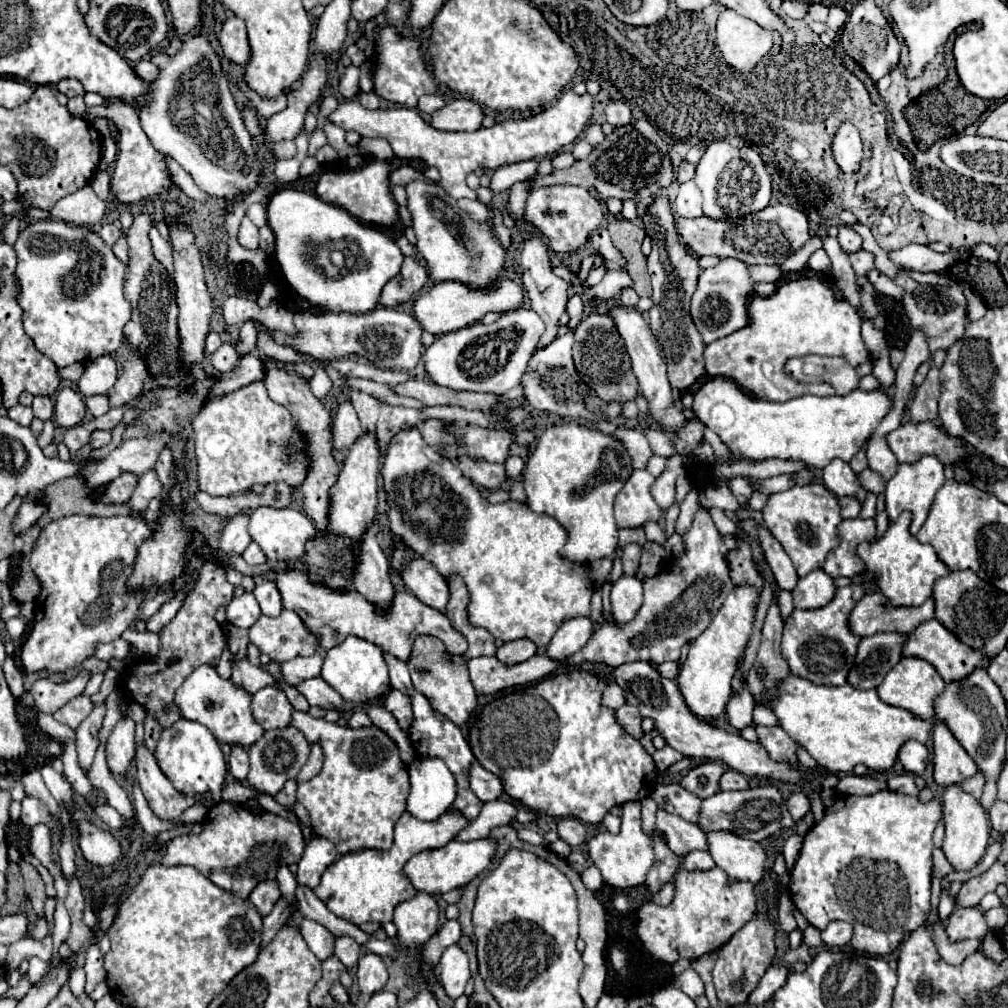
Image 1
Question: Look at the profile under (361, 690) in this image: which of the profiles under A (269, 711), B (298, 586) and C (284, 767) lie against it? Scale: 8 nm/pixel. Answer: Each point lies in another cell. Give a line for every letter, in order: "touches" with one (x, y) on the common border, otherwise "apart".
A: apart
B: touches (356, 637)
C: apart

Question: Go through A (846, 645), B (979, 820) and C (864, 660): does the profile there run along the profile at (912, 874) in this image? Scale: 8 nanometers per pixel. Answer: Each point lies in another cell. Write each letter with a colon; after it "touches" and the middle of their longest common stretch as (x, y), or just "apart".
A: apart
B: touches (941, 810)
C: apart

